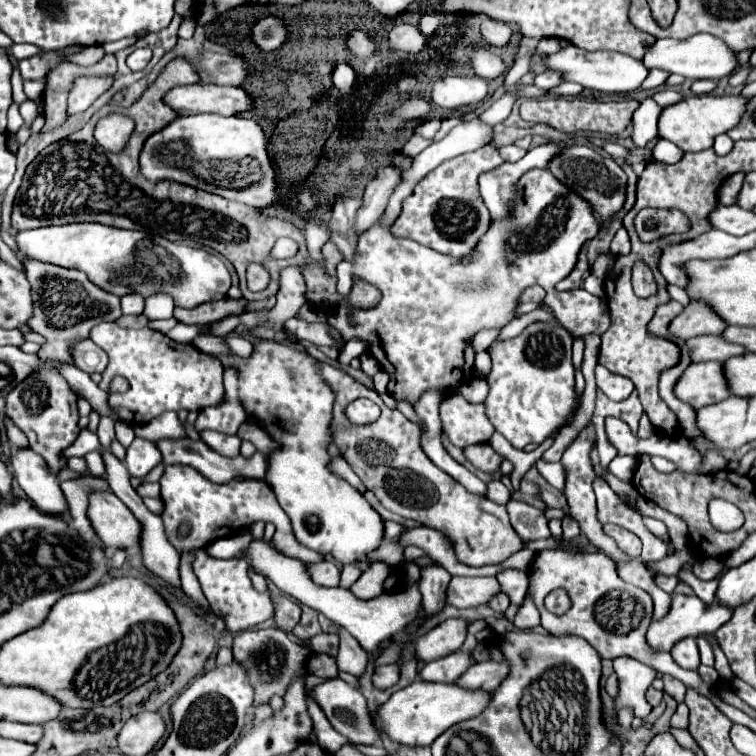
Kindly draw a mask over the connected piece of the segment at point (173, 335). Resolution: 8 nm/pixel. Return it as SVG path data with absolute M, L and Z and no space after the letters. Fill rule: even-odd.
M178 323L174 329L170 329L166 335L172 339L172 341L180 341L180 343L192 343L192 339L196 335L200 335L200 329L206 329L208 325L184 325L184 323Z

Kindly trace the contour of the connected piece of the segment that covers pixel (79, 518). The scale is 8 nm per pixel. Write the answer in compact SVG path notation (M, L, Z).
M82 477L82 479L62 483L62 491L64 491L64 497L66 497L68 507L70 507L72 523L82 533L84 539L94 537L94 529L86 517L86 509L88 509L88 493L96 487L98 490L111 492L108 482L104 479L98 479L98 477Z

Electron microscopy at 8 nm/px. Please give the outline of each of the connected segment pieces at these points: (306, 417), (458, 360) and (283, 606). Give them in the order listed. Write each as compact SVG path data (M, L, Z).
M218 337L218 359L226 369L232 367L240 373L240 401L244 405L244 411L248 411L250 419L254 419L270 435L270 439L278 443L278 447L268 453L268 475L264 477L264 481L272 487L280 507L290 517L294 537L300 541L300 545L324 555L330 553L340 563L358 561L368 551L376 549L384 535L380 515L370 507L370 503L358 489L332 473L328 467L332 461L332 457L328 455L328 445L332 443L330 425L336 395L332 387L320 377L320 363L304 349L294 349L276 341L254 343L252 355L248 359L242 359L230 351L224 337Z
M530 169L530 173L524 173L524 177L520 177L520 181L516 183L516 203L512 205L512 213L510 213L506 219L502 219L502 221L494 221L494 219L492 219L492 221L490 221L490 227L488 227L488 233L484 233L484 237L480 237L480 245L476 245L476 249L472 251L472 257L466 257L464 261L456 261L454 257L442 255L442 253L438 253L438 251L432 251L432 249L428 249L428 247L424 247L424 245L420 245L420 243L416 243L416 241L396 237L396 235L392 235L392 231L390 231L388 225L382 225L380 221L376 221L372 227L368 227L368 229L360 235L360 243L358 243L358 251L356 251L354 263L352 263L352 261L341 261L338 263L338 293L340 293L340 295L348 295L350 289L352 289L352 275L358 275L358 277L362 277L364 281L372 283L374 287L378 287L378 289L382 291L382 301L380 301L380 305L374 307L374 309L366 309L366 311L358 309L358 311L354 311L354 313L352 313L352 319L356 321L356 327L352 327L352 325L348 323L348 309L346 309L346 305L340 305L340 307L336 309L336 313L334 313L332 317L328 317L328 323L330 323L334 329L340 331L340 335L344 337L344 341L350 341L350 339L356 337L356 339L362 339L362 341L368 343L368 351L370 351L372 357L380 363L382 371L386 371L386 373L390 375L390 379L392 379L392 381L388 383L388 395L394 397L396 401L408 401L410 405L414 405L414 403L422 397L422 393L428 391L428 389L440 389L440 391L444 391L442 401L440 401L440 421L442 421L442 433L450 439L452 445L464 449L464 447L474 445L474 443L488 443L490 437L492 437L492 433L494 433L494 427L492 427L490 421L488 421L484 403L474 405L474 403L468 403L468 401L460 395L460 385L464 383L462 379L464 379L466 353L468 353L468 351L472 351L472 355L470 355L470 373L474 373L474 355L476 355L476 351L474 351L474 347L472 347L472 337L474 337L478 331L482 331L482 329L502 329L502 327L508 325L514 317L518 317L518 315L516 315L516 307L520 305L520 295L522 295L524 289L530 287L530 285L542 285L542 287L546 289L544 303L550 305L550 309L552 309L554 315L556 315L556 321L558 321L562 327L566 327L566 329L572 333L572 337L584 337L584 335L588 335L588 333L604 333L604 331L608 329L608 325L610 325L610 315L608 315L606 303L604 303L602 299L598 299L598 297L594 297L594 295L590 295L590 293L586 293L586 291L558 293L558 291L554 289L554 285L556 285L558 281L562 281L566 275L570 275L570 271L574 269L580 247L582 247L588 239L596 237L598 231L600 231L600 221L596 221L596 217L592 217L592 205L588 205L588 201L582 201L582 199L584 199L584 197L576 197L576 193L572 193L572 189L568 189L564 183L556 181L556 177L552 177L552 173L550 173L548 169Z
M276 597L274 599L274 609L276 609L276 615L274 615L276 625L290 635L294 625L300 621L300 607L286 597Z

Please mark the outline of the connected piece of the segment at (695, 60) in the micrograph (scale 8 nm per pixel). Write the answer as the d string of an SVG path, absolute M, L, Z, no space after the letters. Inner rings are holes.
M700 33L700 35L692 35L688 39L658 39L654 47L650 47L646 51L646 57L642 59L642 63L648 69L664 69L670 73L678 73L684 75L686 79L722 79L732 75L738 69L738 55L736 51L728 49L728 45L724 45L724 41L720 41L720 37L712 37L708 33Z

